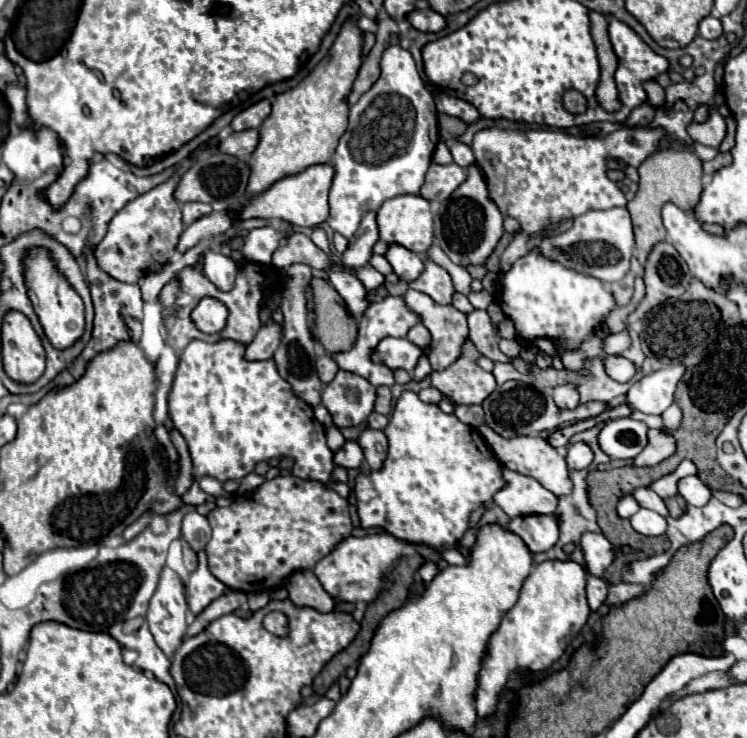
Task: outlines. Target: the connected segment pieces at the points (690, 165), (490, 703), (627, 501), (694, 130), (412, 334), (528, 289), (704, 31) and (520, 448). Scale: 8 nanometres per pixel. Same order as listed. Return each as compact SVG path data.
M663 149L663 151L653 153L649 159L645 159L645 163L641 163L639 177L641 177L639 191L627 203L627 209L631 213L633 229L635 229L635 241L637 241L635 257L641 263L645 263L653 245L665 241L665 227L661 223L661 207L667 201L671 201L687 213L695 211L701 197L701 177L703 177L701 159L693 151L687 151L687 149Z
M543 561L525 579L519 601L509 609L499 629L491 635L477 687L477 715L487 719L495 715L501 691L511 675L521 671L543 671L557 661L573 637L583 629L589 617L585 597L585 569L575 561Z
M625 495L619 503L617 503L617 513L621 515L621 517L631 517L633 513L637 513L639 511L639 503L631 497L631 495Z
M711 107L709 115L703 123L697 123L697 121L689 123L687 133L693 141L717 149L719 141L723 141L723 137L725 137L725 121L723 121L721 113L717 111L717 107Z
M419 323L417 327L413 327L413 329L409 331L407 339L413 341L413 343L417 343L421 349L427 349L429 343L431 343L431 333L427 331L427 327L425 327L423 323Z
M531 249L525 257L517 259L509 271L499 275L497 285L497 303L507 319L511 319L519 343L533 345L539 337L553 339L559 355L577 349L617 307L613 293L603 281L575 269L567 269L559 261L541 255L539 249Z
M713 15L705 17L705 19L699 23L699 35L701 35L703 39L717 39L717 37L721 37L721 33L723 33L721 21L715 19Z
M479 427L479 433L487 441L489 449L497 455L499 463L519 475L527 475L537 479L545 489L555 493L557 497L569 495L573 491L573 483L569 479L569 469L565 463L565 457L561 457L545 439L541 437L513 437L513 439L501 439L495 431L489 431L489 427Z

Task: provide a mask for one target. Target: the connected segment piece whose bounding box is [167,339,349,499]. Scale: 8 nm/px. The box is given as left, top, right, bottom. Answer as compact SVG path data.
M221 339L217 343L191 341L181 353L167 403L169 417L175 429L185 437L189 445L189 453L193 459L193 475L197 479L213 477L221 483L229 479L239 481L249 475L259 461L269 461L273 457L291 457L295 459L293 475L333 485L333 489L341 497L349 497L349 487L331 479L331 471L335 467L333 453L325 443L325 427L315 419L313 409L305 401L301 401L301 397L295 395L293 387L277 373L277 365L273 359L247 361L243 343L233 339Z

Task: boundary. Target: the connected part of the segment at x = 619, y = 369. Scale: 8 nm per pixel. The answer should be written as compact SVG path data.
M607 355L607 357L605 357L605 369L607 369L609 377L613 377L613 379L619 381L619 383L631 381L631 379L635 377L635 373L637 373L635 365L633 365L629 359L619 357L619 355L617 355L617 357Z

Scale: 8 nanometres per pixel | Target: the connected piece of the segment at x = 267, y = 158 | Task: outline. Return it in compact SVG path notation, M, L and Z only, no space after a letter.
M347 21L341 27L341 31L339 31L333 47L325 55L325 59L297 87L293 87L273 99L271 113L259 127L259 145L255 147L255 151L249 159L251 175L249 175L249 185L247 185L247 197L255 197L255 195L267 191L275 181L295 175L295 173L301 173L301 171L305 171L305 167L331 163L337 141L345 133L345 127L347 127L347 111L349 111L347 95L351 93L351 85L361 67L361 43L363 43L363 37L361 37L361 31L357 29L357 23Z

